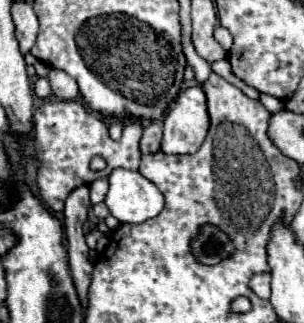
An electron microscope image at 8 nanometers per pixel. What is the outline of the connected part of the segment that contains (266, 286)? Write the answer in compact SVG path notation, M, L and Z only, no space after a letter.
M264 273L264 275L254 275L250 287L252 287L252 291L254 291L258 297L268 299L268 295L270 295L270 279L268 279L268 273Z

